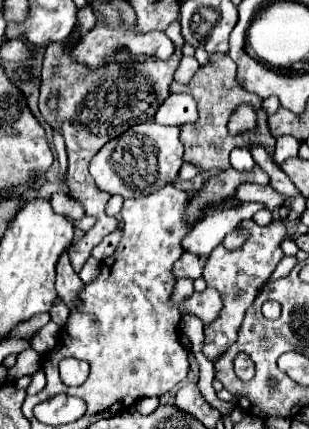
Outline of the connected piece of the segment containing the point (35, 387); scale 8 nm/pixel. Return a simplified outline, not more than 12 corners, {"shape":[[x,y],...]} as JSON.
{"shape":[[44,371],[32,375],[32,383],[28,385],[28,395],[40,393],[46,385]]}

